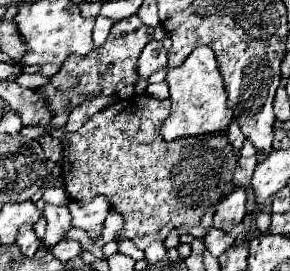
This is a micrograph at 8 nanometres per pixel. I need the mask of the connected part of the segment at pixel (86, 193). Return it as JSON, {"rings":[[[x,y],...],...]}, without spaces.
{"rings":[[[142,93],[142,95],[134,95],[130,99],[124,99],[124,101],[116,101],[114,105],[110,105],[110,107],[98,111],[96,115],[92,115],[76,133],[72,133],[72,135],[62,133],[62,137],[60,137],[60,141],[64,145],[64,151],[62,151],[62,179],[64,179],[64,187],[66,187],[66,193],[70,195],[70,199],[90,201],[94,195],[106,195],[110,205],[114,207],[114,211],[118,211],[126,221],[118,237],[134,241],[134,245],[138,249],[146,249],[152,241],[164,241],[174,227],[190,229],[190,227],[198,225],[202,215],[208,209],[214,209],[218,205],[218,201],[222,201],[222,197],[226,197],[226,193],[230,193],[230,189],[236,187],[232,183],[232,177],[234,177],[234,171],[238,167],[238,155],[234,153],[234,149],[232,149],[232,145],[228,141],[228,135],[226,133],[210,133],[210,137],[182,137],[178,141],[166,141],[160,135],[160,125],[168,117],[168,113],[170,113],[170,99],[156,99],[156,97],[148,95],[148,93]]]}

